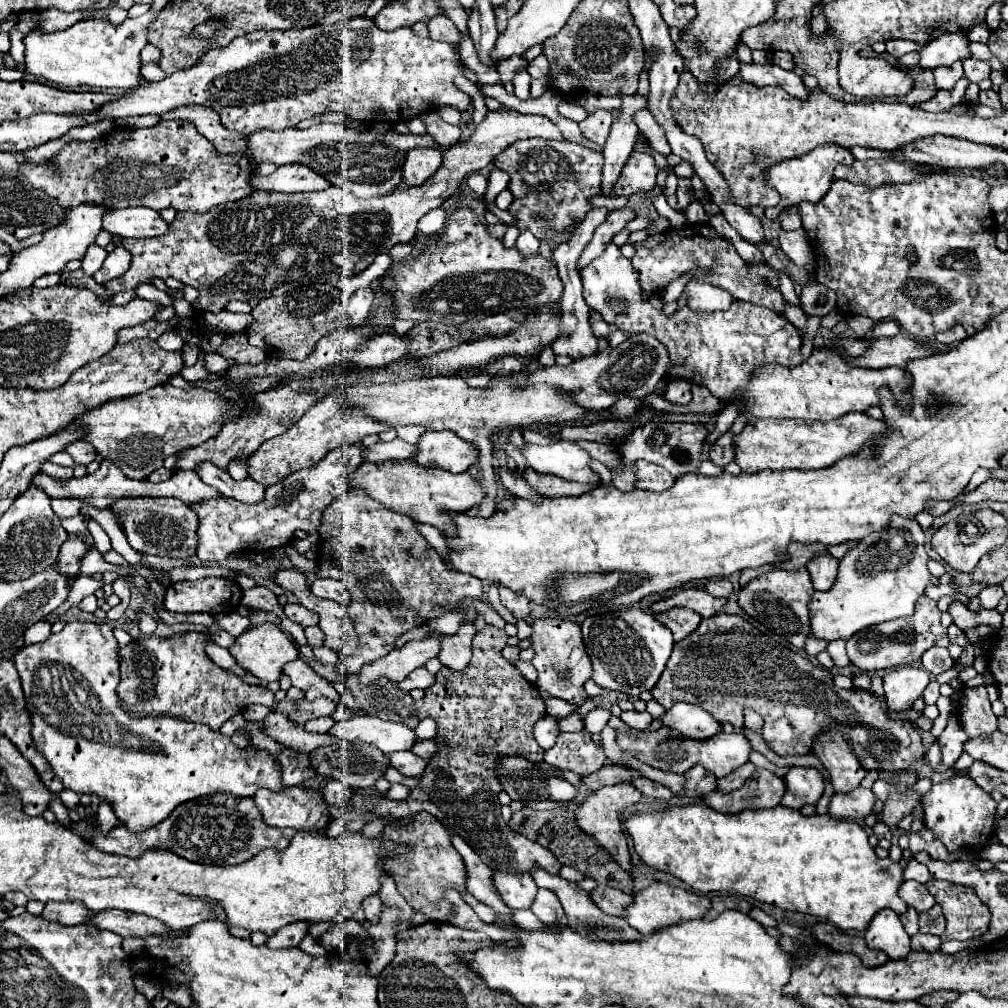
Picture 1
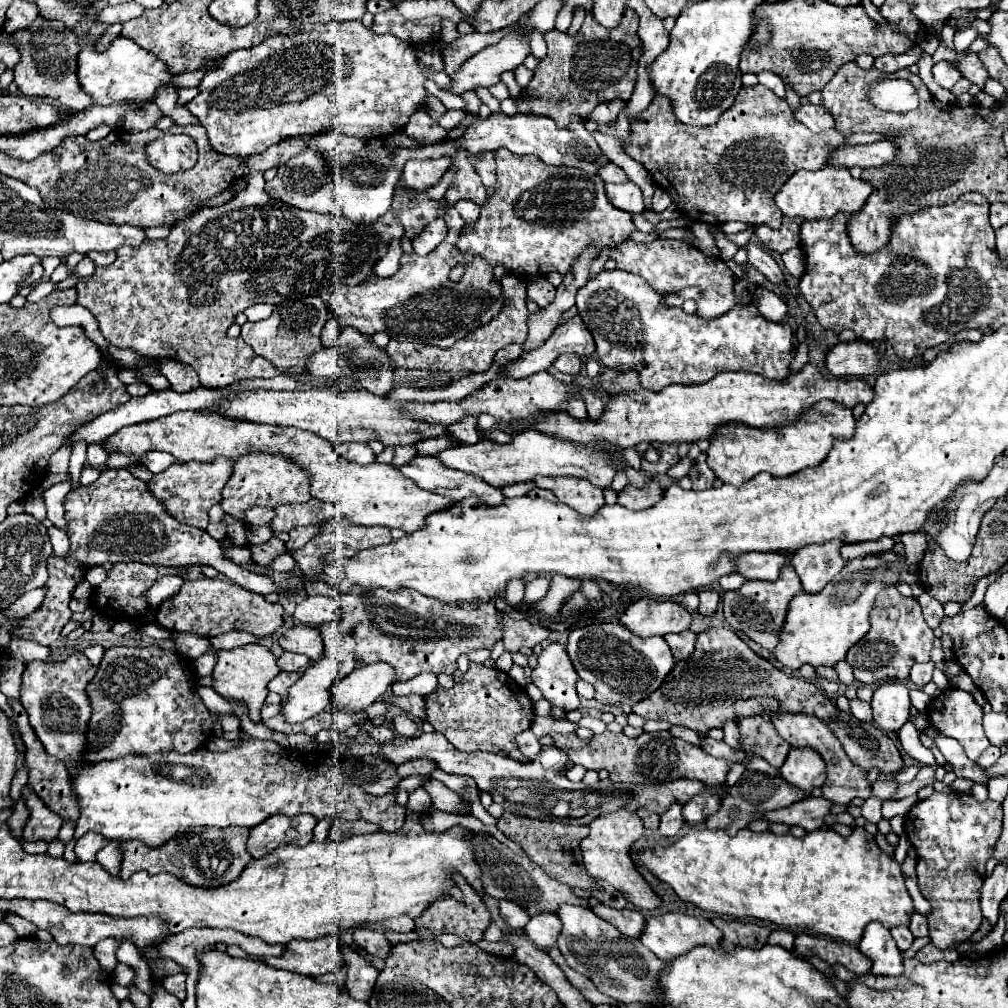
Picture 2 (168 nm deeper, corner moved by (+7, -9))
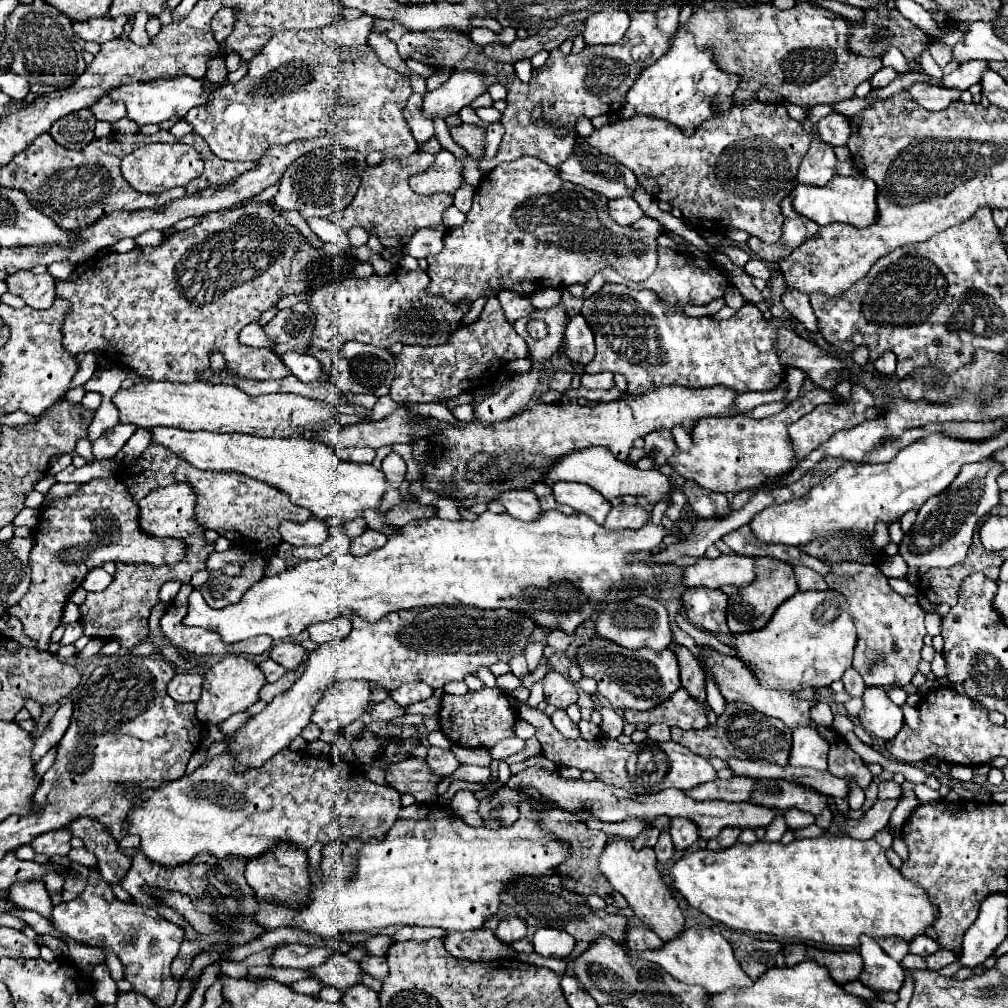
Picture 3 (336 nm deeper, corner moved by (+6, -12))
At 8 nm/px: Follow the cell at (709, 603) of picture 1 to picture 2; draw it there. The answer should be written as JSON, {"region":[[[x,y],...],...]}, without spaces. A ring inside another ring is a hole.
{"region":[[[642,598],[626,606],[618,622],[632,634],[650,638],[686,630],[692,622],[692,616],[676,602]]]}

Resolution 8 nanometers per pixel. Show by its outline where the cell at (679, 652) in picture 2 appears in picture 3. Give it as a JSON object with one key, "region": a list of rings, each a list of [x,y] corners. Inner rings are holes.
{"region":[[[675,643],[671,649],[675,651],[677,661],[679,661],[681,685],[689,691],[691,697],[695,697],[703,703],[705,701],[705,675],[703,675],[701,663],[695,659],[695,655],[685,645]]]}

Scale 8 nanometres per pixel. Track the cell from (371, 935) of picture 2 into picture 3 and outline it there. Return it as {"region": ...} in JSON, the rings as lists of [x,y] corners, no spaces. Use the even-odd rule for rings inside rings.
{"region":[[[367,955],[363,961],[361,961],[361,969],[377,979],[383,979],[387,973],[389,973],[389,967],[387,967],[387,957],[385,955]]]}

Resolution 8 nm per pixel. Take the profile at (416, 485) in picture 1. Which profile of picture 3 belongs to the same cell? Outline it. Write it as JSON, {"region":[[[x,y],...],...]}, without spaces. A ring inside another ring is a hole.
{"region":[[[173,427],[149,429],[151,443],[159,443],[171,449],[177,457],[189,461],[197,469],[227,471],[233,469],[247,477],[271,483],[289,493],[291,501],[299,507],[307,507],[313,517],[337,517],[355,519],[365,509],[379,511],[383,493],[389,485],[385,473],[373,465],[341,461],[333,447],[311,439],[259,439],[243,433],[214,433],[211,431],[183,431]]]}

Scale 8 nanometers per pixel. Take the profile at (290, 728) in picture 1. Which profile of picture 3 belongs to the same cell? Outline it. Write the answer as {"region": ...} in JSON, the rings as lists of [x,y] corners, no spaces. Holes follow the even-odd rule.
{"region":[[[225,655],[205,673],[201,699],[197,701],[197,719],[203,723],[219,725],[227,717],[239,711],[247,711],[255,701],[259,701],[259,689],[265,685],[265,675],[259,671],[255,661],[249,661],[241,655]]]}

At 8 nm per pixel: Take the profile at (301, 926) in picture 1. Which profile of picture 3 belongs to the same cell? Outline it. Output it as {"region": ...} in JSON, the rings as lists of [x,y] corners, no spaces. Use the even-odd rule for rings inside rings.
{"region":[[[333,955],[323,965],[311,967],[309,975],[321,983],[335,985],[341,993],[347,991],[347,987],[361,983],[361,969],[357,961],[351,961],[347,955]]]}

